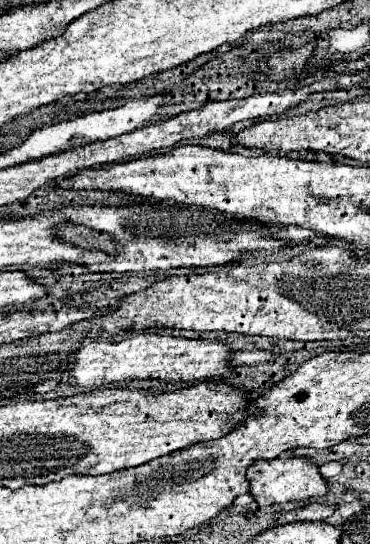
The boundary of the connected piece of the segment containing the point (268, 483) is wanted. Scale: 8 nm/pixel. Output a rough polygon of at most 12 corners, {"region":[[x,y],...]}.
{"region":[[256,460],[250,494],[260,506],[326,496],[318,466]]}

